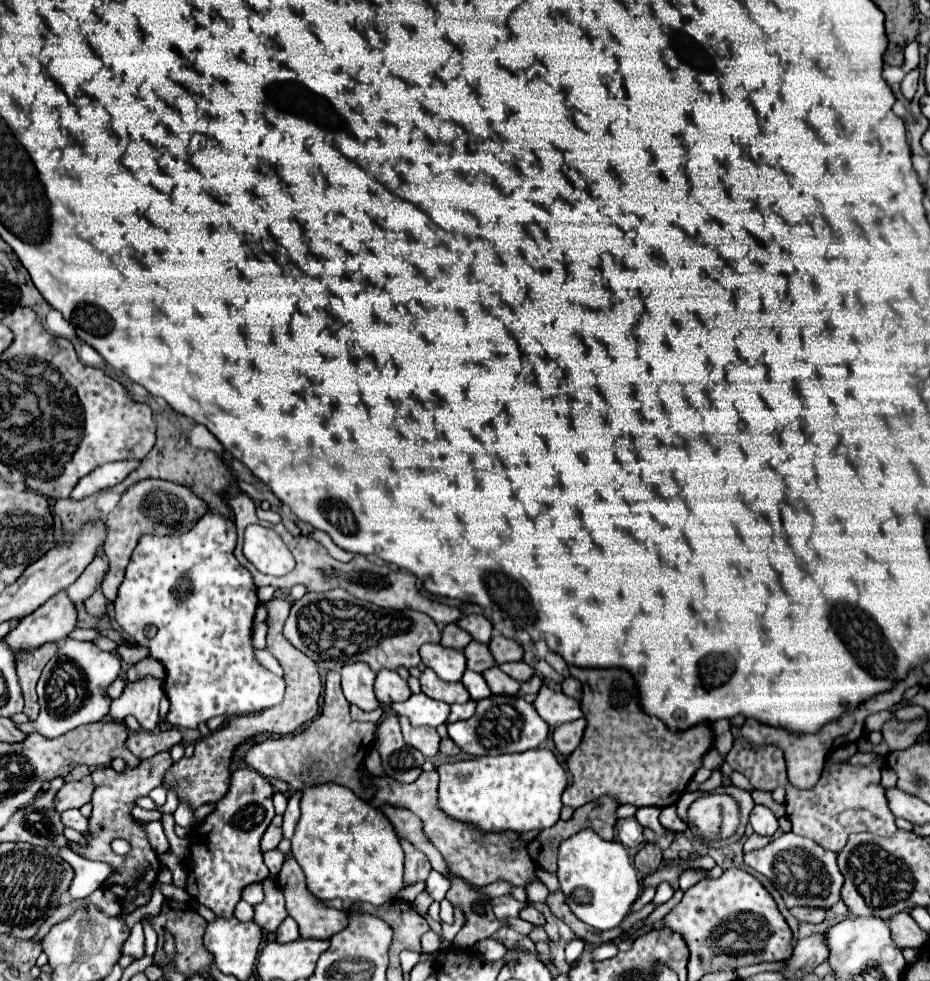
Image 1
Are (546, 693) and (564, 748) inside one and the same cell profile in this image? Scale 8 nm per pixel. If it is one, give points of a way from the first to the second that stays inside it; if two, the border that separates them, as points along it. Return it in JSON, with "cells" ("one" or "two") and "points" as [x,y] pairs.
{"cells":"two","points":[[555,728],[557,726],[566,724],[567,722],[573,722],[573,720],[578,720],[579,718],[584,717]]}

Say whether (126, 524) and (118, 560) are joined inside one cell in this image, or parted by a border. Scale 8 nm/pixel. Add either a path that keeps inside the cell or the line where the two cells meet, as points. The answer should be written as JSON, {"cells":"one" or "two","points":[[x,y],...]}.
{"cells":"one","points":[[113,558]]}

